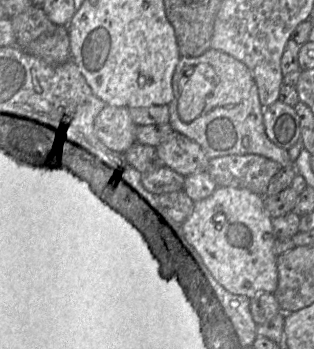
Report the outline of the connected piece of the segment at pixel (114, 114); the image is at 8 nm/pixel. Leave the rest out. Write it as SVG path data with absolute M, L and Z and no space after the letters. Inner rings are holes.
M105 106L94 123L95 134L109 149L125 153L136 142L137 126L128 108Z

